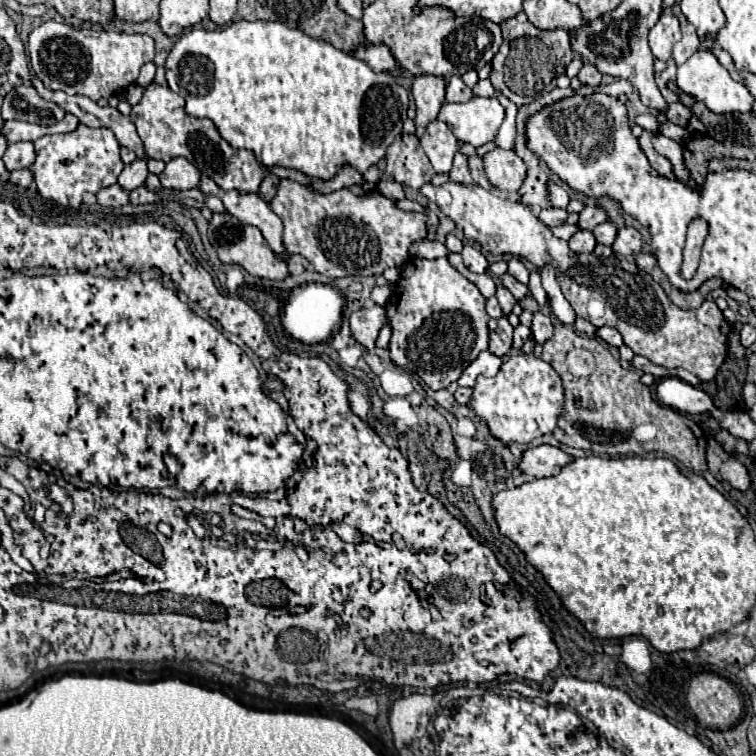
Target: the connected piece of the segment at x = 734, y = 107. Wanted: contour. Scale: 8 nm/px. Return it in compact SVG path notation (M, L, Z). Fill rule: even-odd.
M697 51L683 65L679 65L677 85L687 95L695 97L697 101L703 101L707 105L707 109L711 109L713 113L737 113L737 111L745 113L745 111L751 111L751 103L739 103L737 101L737 95L743 95L741 83L733 81L729 71L725 67L721 67L721 63L709 51Z

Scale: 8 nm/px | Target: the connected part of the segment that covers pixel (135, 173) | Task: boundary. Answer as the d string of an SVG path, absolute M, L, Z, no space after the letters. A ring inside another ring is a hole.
M137 159L129 165L123 167L117 183L125 189L125 191L133 191L137 187L141 187L145 183L145 177L147 177L147 161L145 159Z

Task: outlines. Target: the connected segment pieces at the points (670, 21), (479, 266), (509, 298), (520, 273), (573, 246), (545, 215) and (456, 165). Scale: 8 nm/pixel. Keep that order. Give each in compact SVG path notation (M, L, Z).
M663 13L659 23L649 31L649 45L653 51L655 59L667 61L671 57L671 49L673 45L681 39L681 29L679 29L679 21L675 15Z
M465 245L463 251L461 251L461 257L463 257L465 267L467 267L469 271L473 271L473 273L485 273L487 267L489 267L487 259L485 259L483 253L479 251L479 247L475 247L475 245Z
M499 285L497 287L497 301L499 301L499 307L501 307L501 311L503 311L503 315L509 315L511 313L511 309L513 309L513 305L517 303L515 301L515 297L503 287L503 285Z
M511 259L511 261L509 261L509 273L511 273L519 283L523 283L523 285L529 283L529 271L527 271L527 267L525 267L519 259Z
M577 231L571 239L569 239L569 249L575 253L593 253L597 241L593 237L591 231Z
M549 207L549 209L543 209L539 213L539 221L547 227L557 227L557 225L563 225L567 221L567 211L565 209L555 209L555 207Z
M457 153L455 159L453 159L453 169L449 173L449 179L453 183L463 183L463 185L473 185L475 181L471 179L469 175L469 169L467 169L467 161L465 161L465 155Z

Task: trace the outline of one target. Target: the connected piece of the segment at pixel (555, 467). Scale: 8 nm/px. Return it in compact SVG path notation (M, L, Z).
M539 445L533 449L527 449L519 461L519 471L533 475L533 477L551 477L557 475L567 463L571 461L571 457L567 453L563 453L559 447L551 447L551 445Z

